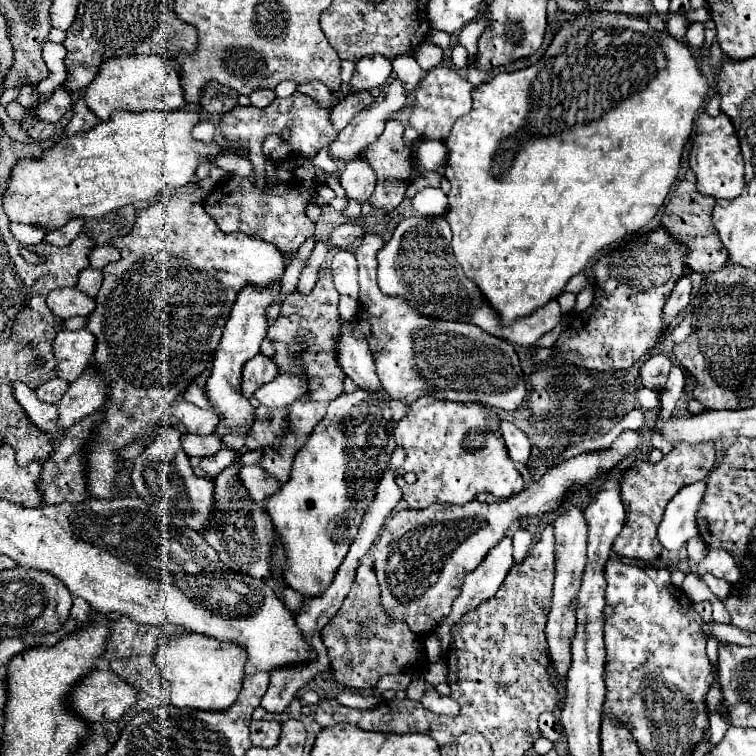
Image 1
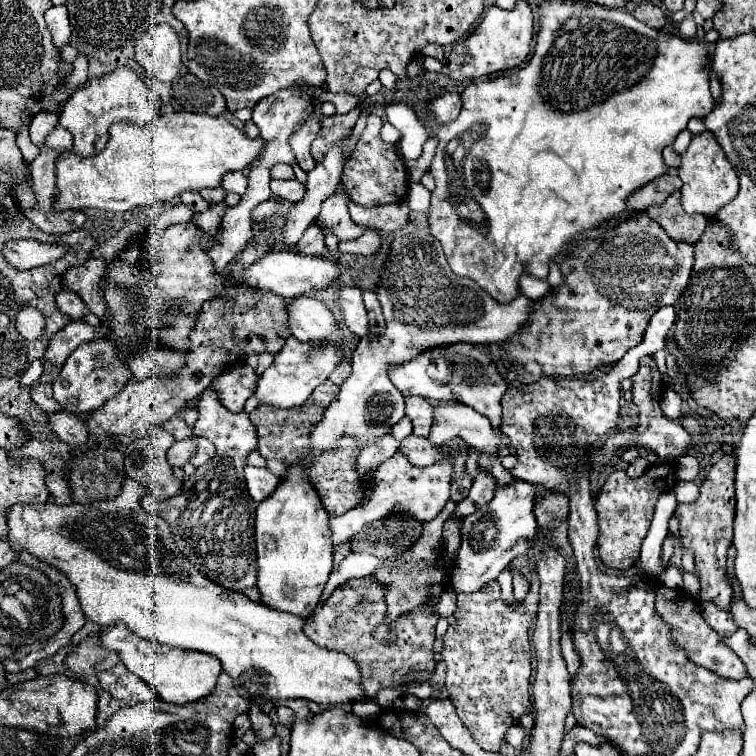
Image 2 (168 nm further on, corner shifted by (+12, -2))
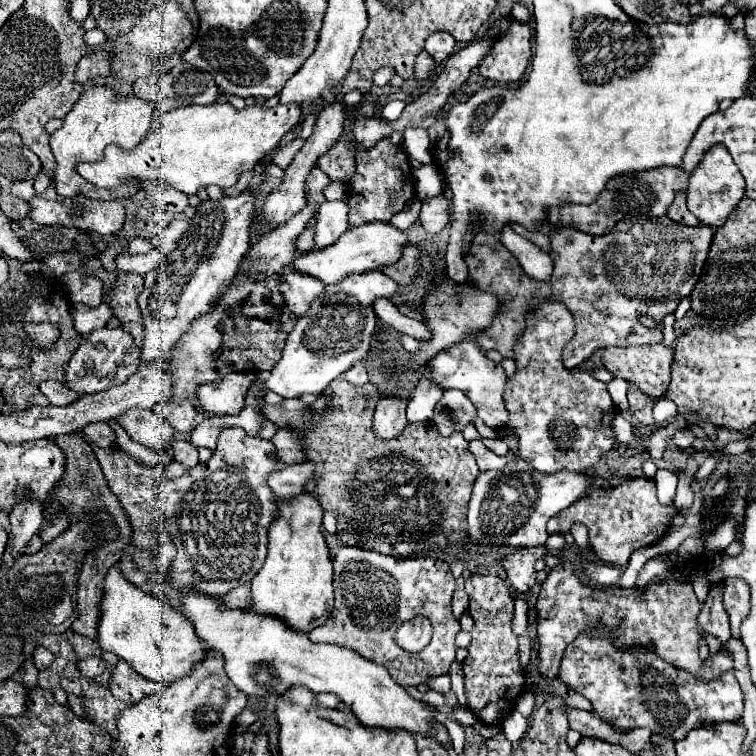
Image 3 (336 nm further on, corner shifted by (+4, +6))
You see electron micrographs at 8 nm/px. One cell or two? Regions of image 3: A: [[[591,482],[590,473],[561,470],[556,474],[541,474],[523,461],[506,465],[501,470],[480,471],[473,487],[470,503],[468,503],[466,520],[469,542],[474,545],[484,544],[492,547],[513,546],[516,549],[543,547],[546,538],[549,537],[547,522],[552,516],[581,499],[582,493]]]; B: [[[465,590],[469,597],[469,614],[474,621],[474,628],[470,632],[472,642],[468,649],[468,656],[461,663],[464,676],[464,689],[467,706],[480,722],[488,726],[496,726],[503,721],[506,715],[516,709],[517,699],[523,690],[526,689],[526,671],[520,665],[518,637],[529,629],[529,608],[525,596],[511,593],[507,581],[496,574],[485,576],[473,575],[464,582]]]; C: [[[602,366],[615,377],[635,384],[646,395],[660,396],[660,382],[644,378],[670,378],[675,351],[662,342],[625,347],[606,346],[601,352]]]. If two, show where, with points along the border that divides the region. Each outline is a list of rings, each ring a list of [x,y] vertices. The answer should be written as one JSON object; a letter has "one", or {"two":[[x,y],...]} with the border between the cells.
{"A":"one","B":{"two":[[514,596],[512,598],[514,609],[511,626],[518,636]]},"C":"one"}

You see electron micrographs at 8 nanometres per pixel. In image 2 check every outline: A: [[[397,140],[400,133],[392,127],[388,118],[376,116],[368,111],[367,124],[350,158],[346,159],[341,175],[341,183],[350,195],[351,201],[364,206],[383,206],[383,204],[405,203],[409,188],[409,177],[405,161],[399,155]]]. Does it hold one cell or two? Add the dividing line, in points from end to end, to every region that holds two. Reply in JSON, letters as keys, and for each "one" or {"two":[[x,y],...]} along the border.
{"A":{"two":[[384,118],[379,129],[379,137],[396,145]]}}

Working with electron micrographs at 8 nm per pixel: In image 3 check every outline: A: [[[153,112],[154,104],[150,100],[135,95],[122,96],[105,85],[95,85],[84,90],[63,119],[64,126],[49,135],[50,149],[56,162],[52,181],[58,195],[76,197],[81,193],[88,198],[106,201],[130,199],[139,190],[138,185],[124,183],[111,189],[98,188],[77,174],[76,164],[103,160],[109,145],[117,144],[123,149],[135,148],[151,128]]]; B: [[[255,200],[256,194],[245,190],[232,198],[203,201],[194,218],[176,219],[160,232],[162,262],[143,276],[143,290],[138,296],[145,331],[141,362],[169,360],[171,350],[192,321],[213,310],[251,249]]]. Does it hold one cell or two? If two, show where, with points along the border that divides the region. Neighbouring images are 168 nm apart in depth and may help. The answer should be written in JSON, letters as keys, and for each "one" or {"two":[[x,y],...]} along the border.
{"A":"one","B":"one"}

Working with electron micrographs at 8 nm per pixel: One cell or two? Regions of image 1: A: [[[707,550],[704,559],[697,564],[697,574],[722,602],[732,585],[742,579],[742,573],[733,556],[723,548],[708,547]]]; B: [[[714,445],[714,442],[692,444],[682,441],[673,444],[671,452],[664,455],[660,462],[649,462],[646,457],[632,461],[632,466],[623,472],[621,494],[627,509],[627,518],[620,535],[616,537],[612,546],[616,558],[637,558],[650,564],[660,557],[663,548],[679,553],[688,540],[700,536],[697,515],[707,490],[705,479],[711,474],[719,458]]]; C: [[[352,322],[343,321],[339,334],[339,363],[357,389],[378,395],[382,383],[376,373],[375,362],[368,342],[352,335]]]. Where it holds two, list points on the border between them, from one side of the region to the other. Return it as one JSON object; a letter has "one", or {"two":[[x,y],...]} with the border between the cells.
{"A":{"two":[[700,576],[709,571],[721,579],[725,579],[731,585]]},"B":{"two":[[704,481],[700,479],[687,483],[666,503],[656,529],[657,539],[663,547]]},"C":"one"}

